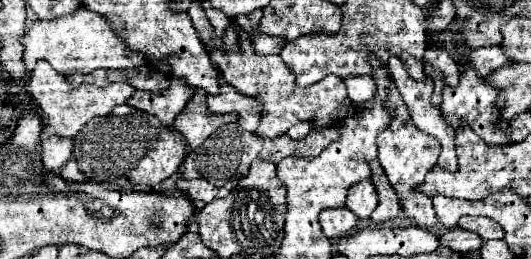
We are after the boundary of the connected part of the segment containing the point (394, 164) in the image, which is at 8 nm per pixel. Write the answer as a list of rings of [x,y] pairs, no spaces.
[[[390,83],[388,87],[388,97],[386,97],[386,109],[392,115],[392,121],[388,123],[388,127],[378,135],[376,143],[378,143],[378,161],[384,167],[390,183],[394,185],[398,197],[400,197],[400,205],[406,211],[408,217],[416,219],[416,223],[420,227],[432,227],[436,225],[436,215],[434,215],[434,207],[432,201],[426,199],[426,195],[422,195],[416,187],[422,183],[422,179],[426,177],[426,173],[436,165],[436,159],[440,155],[440,143],[426,135],[424,131],[420,131],[418,127],[414,127],[410,113],[406,109],[406,105],[402,103],[402,97],[396,89],[396,83]]]

